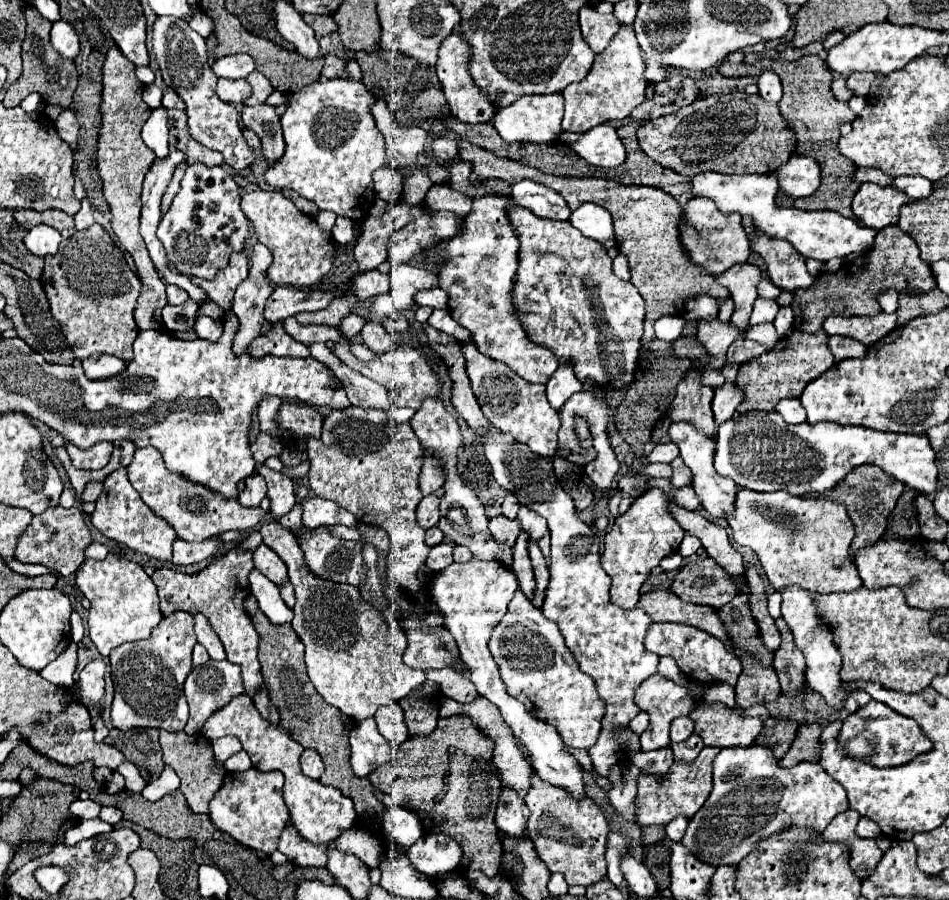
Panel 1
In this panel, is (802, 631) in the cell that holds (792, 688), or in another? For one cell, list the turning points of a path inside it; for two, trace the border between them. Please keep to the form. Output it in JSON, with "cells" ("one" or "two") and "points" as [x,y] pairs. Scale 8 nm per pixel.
{"cells":"two","points":[[782,617],[791,629],[795,645],[803,652],[806,660],[806,689]]}

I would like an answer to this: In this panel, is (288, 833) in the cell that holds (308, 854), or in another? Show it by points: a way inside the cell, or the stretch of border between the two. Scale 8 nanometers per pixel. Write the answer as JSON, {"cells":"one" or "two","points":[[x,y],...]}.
{"cells":"one","points":[[302,847],[293,843]]}

